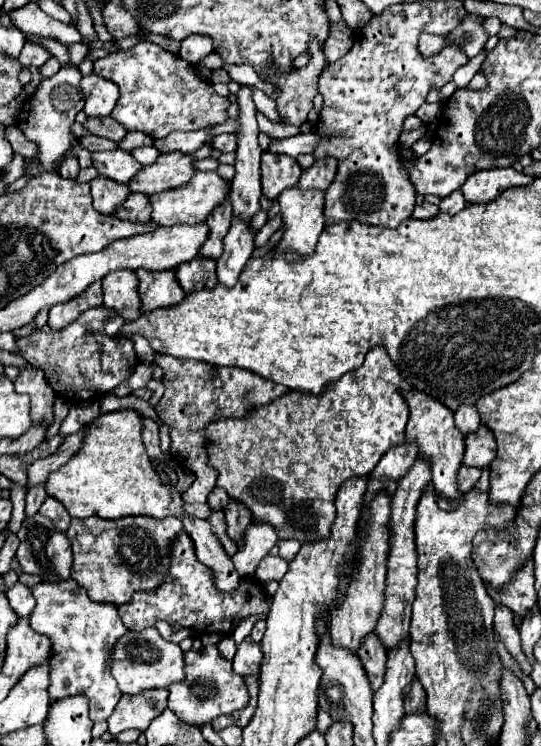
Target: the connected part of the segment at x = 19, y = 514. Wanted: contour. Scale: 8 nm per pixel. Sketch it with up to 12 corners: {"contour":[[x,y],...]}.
{"contour":[[15,484],[11,490],[13,518],[9,528],[19,530],[25,520],[27,490]]}

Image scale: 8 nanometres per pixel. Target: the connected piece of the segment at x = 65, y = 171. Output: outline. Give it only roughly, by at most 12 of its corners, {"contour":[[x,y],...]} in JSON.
{"contour":[[69,156],[59,174],[63,178],[75,178],[79,174],[79,162]]}

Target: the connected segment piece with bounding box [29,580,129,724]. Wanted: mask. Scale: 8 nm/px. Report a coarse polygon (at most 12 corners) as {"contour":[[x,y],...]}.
{"contour":[[75,580],[39,582],[31,628],[51,640],[51,702],[107,720],[121,698],[117,606]]}

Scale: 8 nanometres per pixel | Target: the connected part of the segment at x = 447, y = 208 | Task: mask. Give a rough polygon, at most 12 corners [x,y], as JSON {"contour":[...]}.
{"contour":[[451,192],[441,200],[445,214],[457,214],[465,208],[461,192]]}

